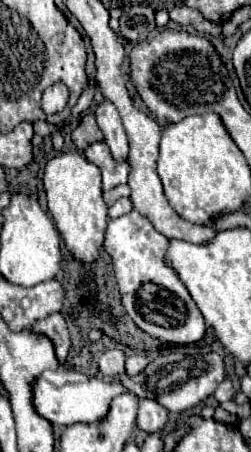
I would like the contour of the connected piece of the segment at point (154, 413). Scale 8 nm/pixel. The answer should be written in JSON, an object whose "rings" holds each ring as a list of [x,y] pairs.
{"rings":[[[140,398],[138,400],[136,424],[138,424],[140,430],[144,430],[148,434],[154,434],[168,424],[168,410],[164,410],[164,406],[160,406],[156,400]]]}

